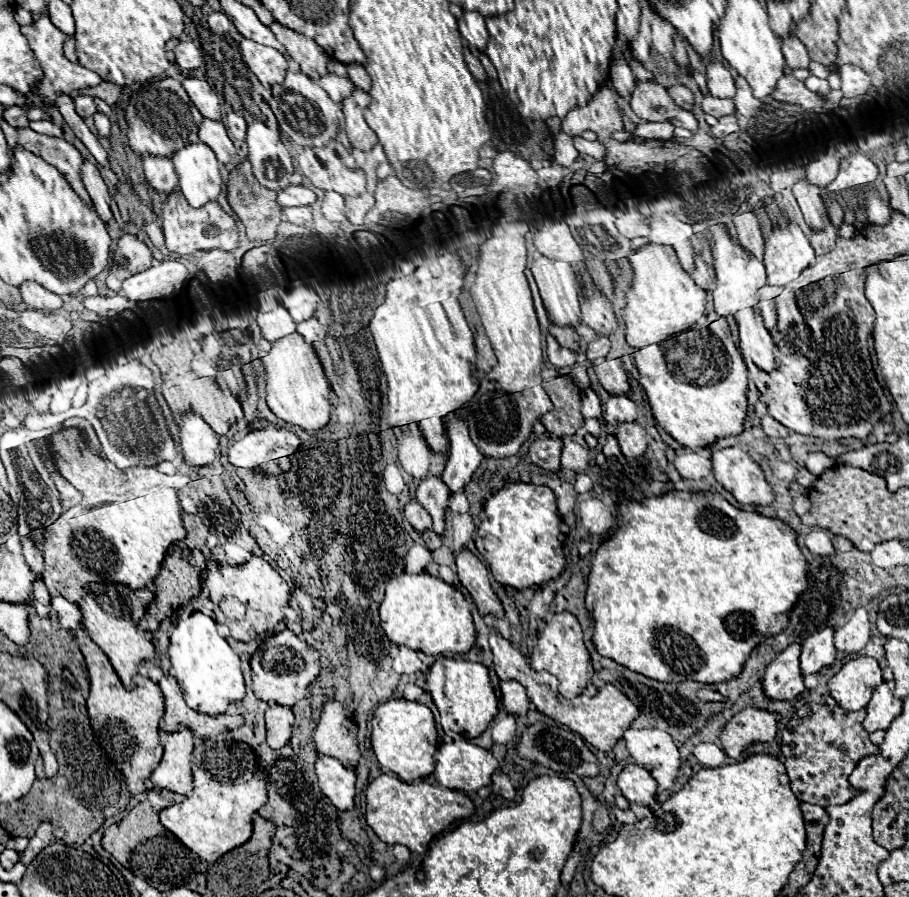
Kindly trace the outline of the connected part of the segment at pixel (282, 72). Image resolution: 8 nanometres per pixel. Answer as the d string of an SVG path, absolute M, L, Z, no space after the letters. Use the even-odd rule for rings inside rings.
M242 40L240 44L242 60L250 68L250 72L264 84L264 86L274 86L282 84L286 78L286 58L270 46L258 44L254 40Z

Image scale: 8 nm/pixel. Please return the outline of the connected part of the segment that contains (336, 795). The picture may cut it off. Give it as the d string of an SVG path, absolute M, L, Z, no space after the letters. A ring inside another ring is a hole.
M318 756L316 776L320 790L330 798L338 810L354 808L354 782L356 772L346 768L334 756Z

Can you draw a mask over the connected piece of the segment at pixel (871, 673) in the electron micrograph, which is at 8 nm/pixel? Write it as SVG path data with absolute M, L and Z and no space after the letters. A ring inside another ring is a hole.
M858 656L848 660L842 670L830 678L828 688L844 710L862 710L868 706L872 690L882 682L878 662L870 656Z

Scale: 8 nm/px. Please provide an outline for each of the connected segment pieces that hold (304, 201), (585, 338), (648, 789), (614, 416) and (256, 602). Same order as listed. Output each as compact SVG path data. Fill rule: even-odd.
M288 186L278 194L278 204L282 208L288 206L310 206L316 202L316 194L306 186Z
M580 322L580 324L576 326L576 332L578 332L578 334L580 334L580 338L582 338L582 342L580 342L580 352L586 352L588 342L592 342L598 334L596 334L588 324L584 324L584 322Z
M628 764L618 776L618 786L628 802L638 802L648 806L654 802L658 782L650 776L646 768L638 764Z
M610 396L604 410L604 420L608 424L620 424L620 422L634 422L636 420L636 404L628 396Z
M252 556L240 566L220 566L208 572L206 586L210 590L210 600L214 602L214 614L220 624L226 624L232 638L238 642L250 642L256 636L272 632L284 620L284 606L290 600L290 588L282 576L258 556Z

